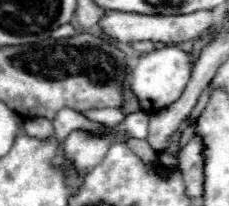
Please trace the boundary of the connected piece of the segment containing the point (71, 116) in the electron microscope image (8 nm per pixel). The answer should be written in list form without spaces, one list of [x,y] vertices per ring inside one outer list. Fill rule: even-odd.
[[[62,108],[62,110],[54,116],[52,124],[54,124],[54,136],[56,136],[58,140],[64,140],[72,130],[78,130],[78,128],[80,128],[80,130],[88,130],[88,132],[92,132],[92,134],[104,134],[104,126],[102,126],[102,124],[84,118],[80,112],[76,112],[76,110],[72,110],[72,108]]]

